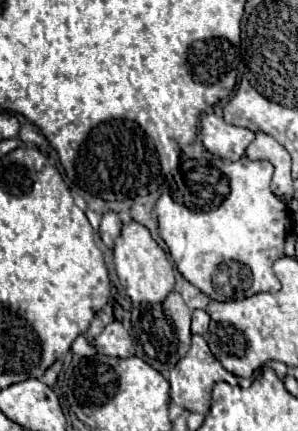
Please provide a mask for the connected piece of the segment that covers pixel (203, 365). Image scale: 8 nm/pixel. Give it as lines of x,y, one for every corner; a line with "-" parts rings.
194,335
194,337
192,337
192,347
190,347
190,351
178,361
176,371
178,371
178,389
172,391
174,401
176,401
180,407
184,407
184,409
196,411
196,413
202,413
202,415
206,415
208,409
210,409
210,393
212,393
212,387
214,387
218,381
226,381
226,383
230,383
230,385
238,385
238,379
236,379
232,373
228,373
228,371
220,365
220,361
212,355
212,351
208,349
208,343
206,343
204,337
200,337
200,335

